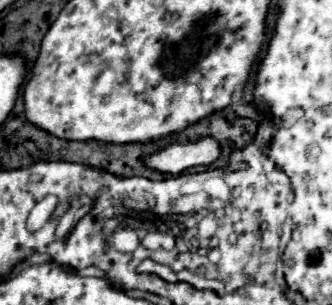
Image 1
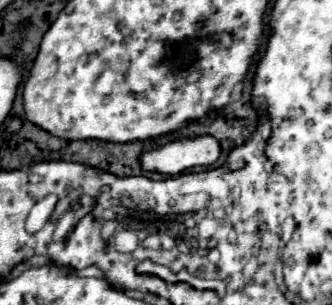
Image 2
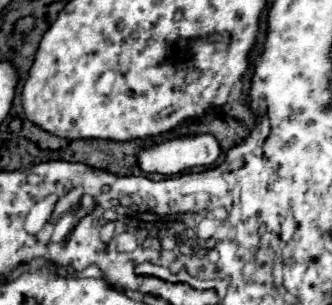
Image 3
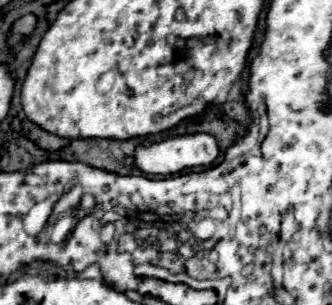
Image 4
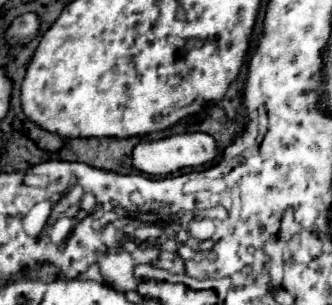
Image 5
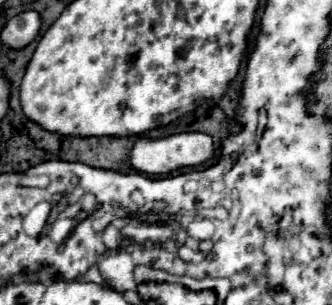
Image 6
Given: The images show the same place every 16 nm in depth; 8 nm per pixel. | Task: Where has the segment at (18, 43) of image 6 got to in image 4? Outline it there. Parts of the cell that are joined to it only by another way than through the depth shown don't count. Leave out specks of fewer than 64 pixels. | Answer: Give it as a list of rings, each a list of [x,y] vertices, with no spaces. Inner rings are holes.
[[[28,14],[28,16],[22,16],[22,18],[18,18],[14,22],[12,34],[16,34],[16,36],[28,36],[28,34],[32,34],[34,28],[36,28],[36,18],[32,14]]]

